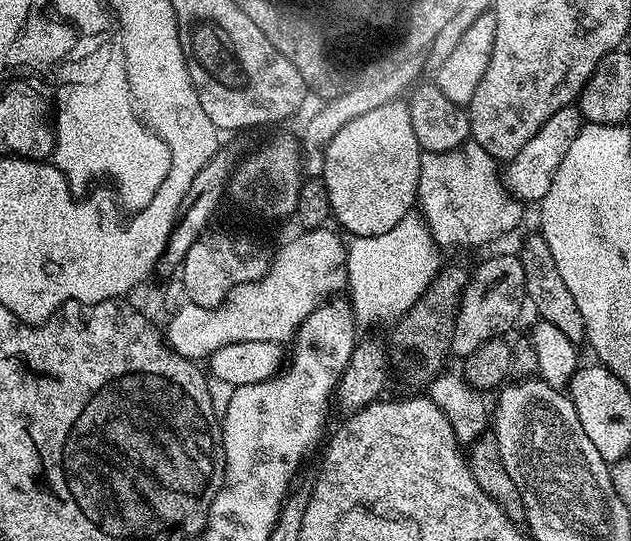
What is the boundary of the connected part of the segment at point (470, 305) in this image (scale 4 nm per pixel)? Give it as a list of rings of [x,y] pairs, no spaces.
[[[514,252],[499,253],[481,262],[470,274],[459,304],[459,314],[455,320],[454,356],[467,359],[487,340],[506,334],[506,329],[518,319],[526,301],[525,270]]]

